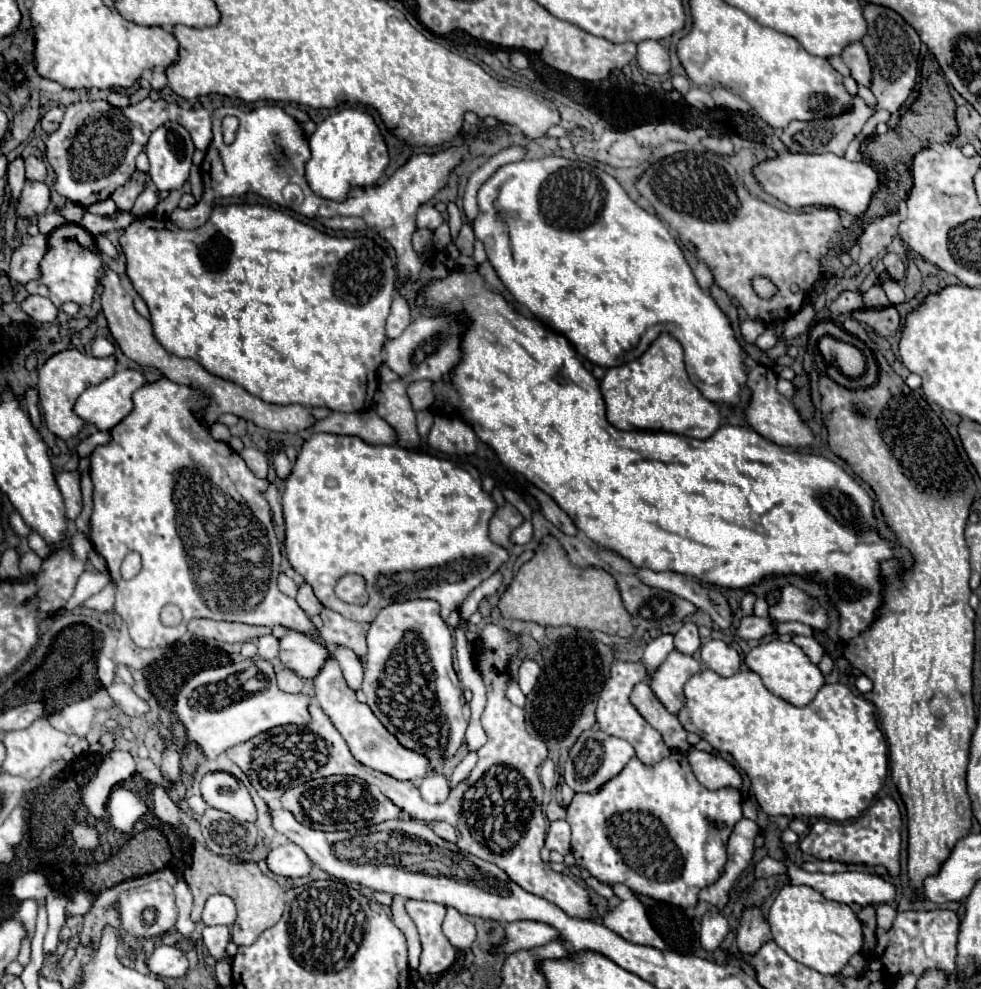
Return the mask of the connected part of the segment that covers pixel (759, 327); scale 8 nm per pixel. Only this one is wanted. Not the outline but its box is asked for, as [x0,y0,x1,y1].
[740,320,764,342]

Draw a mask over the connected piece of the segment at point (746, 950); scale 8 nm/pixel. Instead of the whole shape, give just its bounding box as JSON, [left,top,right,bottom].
[736,908,772,956]

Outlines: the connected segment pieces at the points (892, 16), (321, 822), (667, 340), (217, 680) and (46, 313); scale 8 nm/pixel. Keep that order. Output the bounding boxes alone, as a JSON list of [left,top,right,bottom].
[[862,4,920,112],[282,776,402,832],[600,334,720,440],[174,656,310,758],[24,296,58,322]]

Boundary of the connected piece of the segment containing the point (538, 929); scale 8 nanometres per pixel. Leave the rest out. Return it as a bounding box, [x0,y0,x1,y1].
[504,920,562,952]

